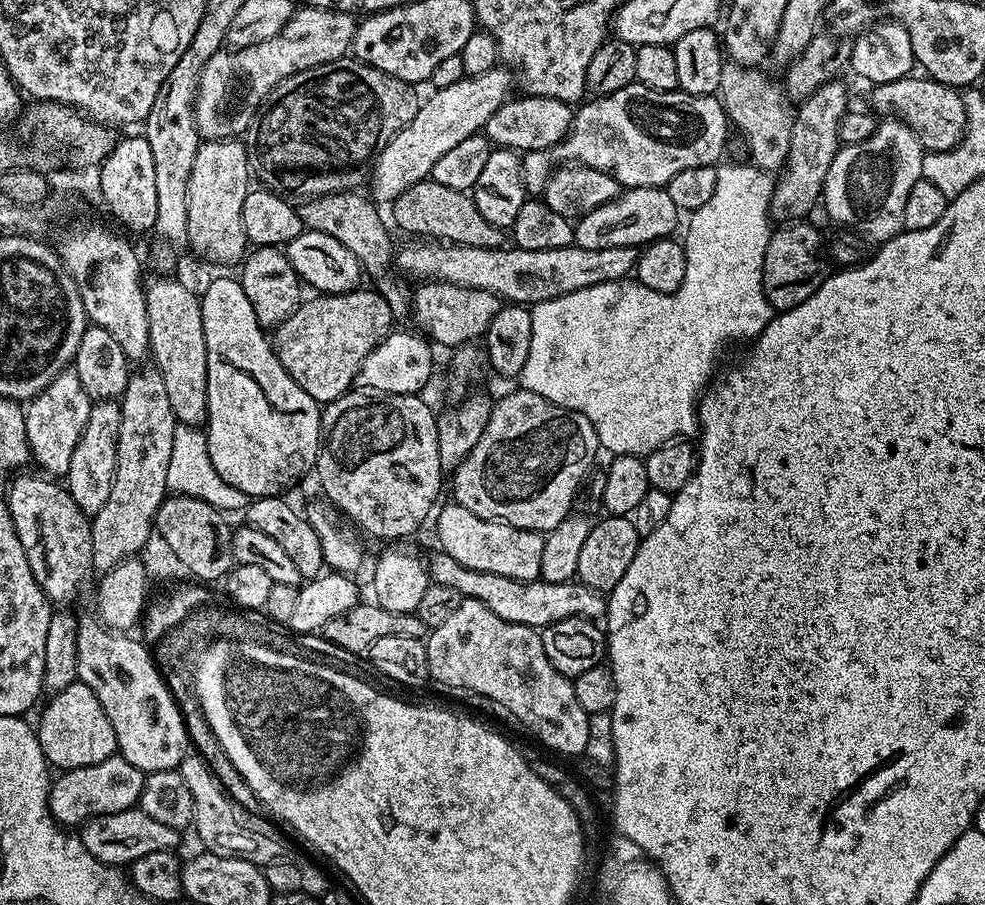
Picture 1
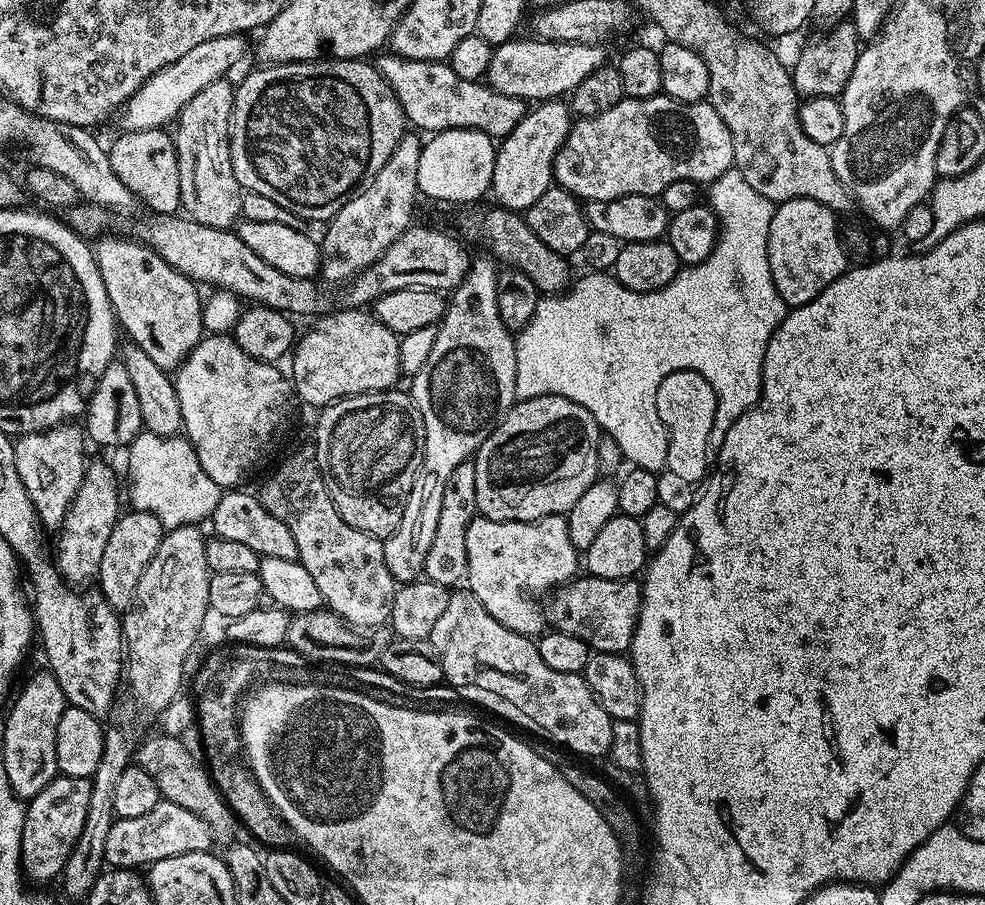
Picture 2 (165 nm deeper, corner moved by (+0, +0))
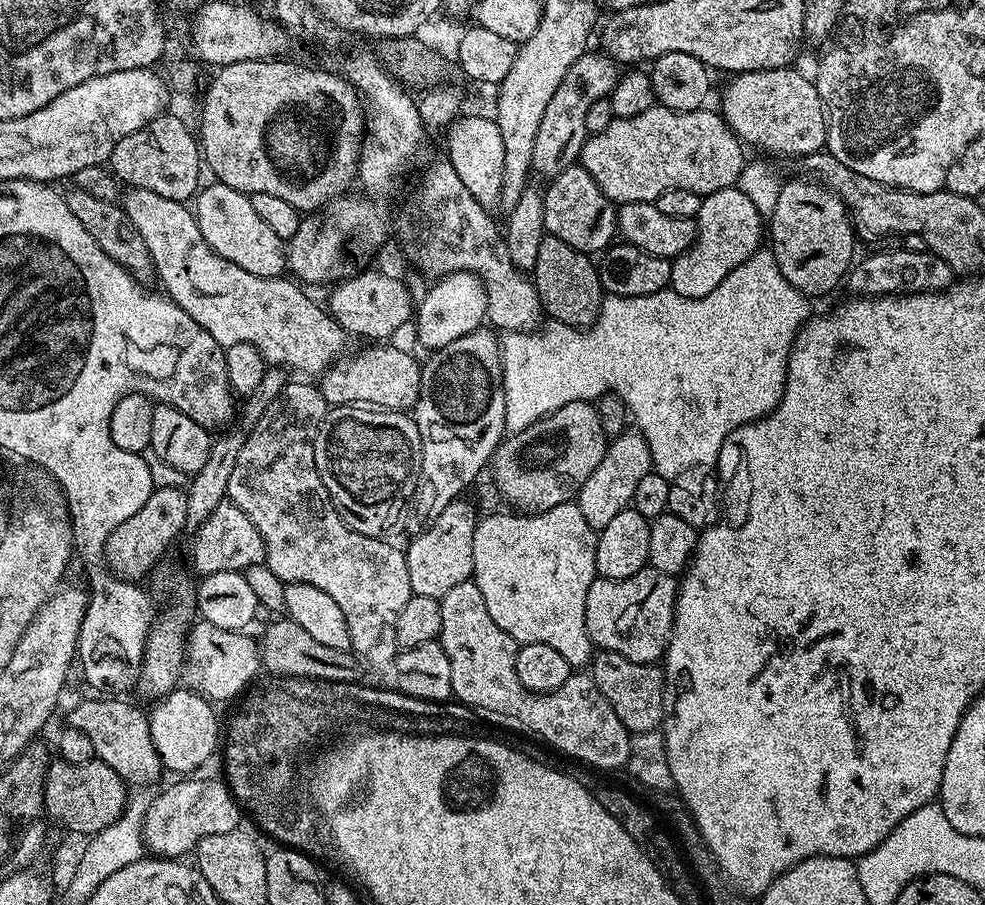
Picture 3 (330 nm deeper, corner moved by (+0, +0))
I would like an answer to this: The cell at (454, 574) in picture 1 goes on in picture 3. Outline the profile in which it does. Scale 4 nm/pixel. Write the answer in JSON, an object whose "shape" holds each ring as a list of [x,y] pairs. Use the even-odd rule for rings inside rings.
{"shape":[[[644,567],[630,578],[597,578],[586,594],[586,630],[593,645],[605,652],[617,652],[630,662],[655,664],[668,650],[676,613],[677,577]]]}

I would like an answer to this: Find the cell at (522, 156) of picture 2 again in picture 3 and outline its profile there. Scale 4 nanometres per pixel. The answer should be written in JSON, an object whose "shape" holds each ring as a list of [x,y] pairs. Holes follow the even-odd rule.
{"shape":[[[585,54],[566,70],[566,78],[562,78],[562,86],[554,90],[554,98],[546,105],[546,114],[542,114],[542,122],[538,125],[538,134],[534,137],[531,171],[543,178],[551,178],[562,174],[571,164],[580,159],[580,151],[589,135],[586,127],[586,110],[594,106],[594,102],[607,100],[614,90],[618,79],[618,65],[611,56]]]}

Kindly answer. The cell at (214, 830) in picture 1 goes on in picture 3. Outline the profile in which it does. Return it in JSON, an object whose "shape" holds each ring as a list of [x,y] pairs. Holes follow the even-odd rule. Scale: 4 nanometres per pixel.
{"shape":[[[96,698],[80,700],[68,712],[67,727],[82,730],[96,751],[96,759],[106,762],[129,785],[148,784],[162,773],[160,756],[154,750],[148,733],[145,713],[139,712],[124,698]]]}

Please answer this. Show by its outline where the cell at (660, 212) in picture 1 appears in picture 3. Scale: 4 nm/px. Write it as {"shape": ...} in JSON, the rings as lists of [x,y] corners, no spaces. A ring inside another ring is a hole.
{"shape":[[[739,186],[723,188],[703,197],[700,202],[700,213],[696,221],[696,240],[690,247],[672,260],[670,270],[670,288],[682,298],[702,298],[726,278],[742,262],[746,262],[758,251],[761,251],[760,239],[765,239],[766,224],[760,215],[758,206]]]}

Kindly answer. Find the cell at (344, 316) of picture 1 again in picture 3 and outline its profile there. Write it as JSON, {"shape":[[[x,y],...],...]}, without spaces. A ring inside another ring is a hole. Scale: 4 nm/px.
{"shape":[[[364,346],[361,352],[345,354],[319,377],[318,387],[329,406],[351,404],[385,410],[412,410],[420,389],[421,361],[392,346]]]}

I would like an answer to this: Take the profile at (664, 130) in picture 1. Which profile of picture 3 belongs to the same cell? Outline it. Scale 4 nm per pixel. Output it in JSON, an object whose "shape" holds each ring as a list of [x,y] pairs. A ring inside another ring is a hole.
{"shape":[[[654,106],[634,118],[613,118],[610,126],[601,132],[593,132],[585,139],[578,161],[587,170],[590,178],[598,182],[602,194],[617,205],[656,201],[662,190],[694,190],[701,198],[723,188],[733,187],[739,181],[746,163],[745,145],[732,133],[719,111],[701,110],[699,112],[675,112],[669,108]]]}

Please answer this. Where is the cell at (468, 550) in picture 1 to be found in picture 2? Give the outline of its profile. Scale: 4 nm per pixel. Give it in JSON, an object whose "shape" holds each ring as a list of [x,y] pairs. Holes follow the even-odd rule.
{"shape":[[[479,514],[466,530],[466,562],[467,591],[473,592],[478,602],[482,602],[482,606],[486,606],[486,610],[490,610],[490,614],[506,626],[506,630],[533,638],[539,637],[546,628],[546,612],[542,604],[536,601],[536,596],[543,592],[551,593],[569,583],[582,564],[574,542],[570,542],[570,530],[564,516],[547,516],[541,520],[491,520]]]}

